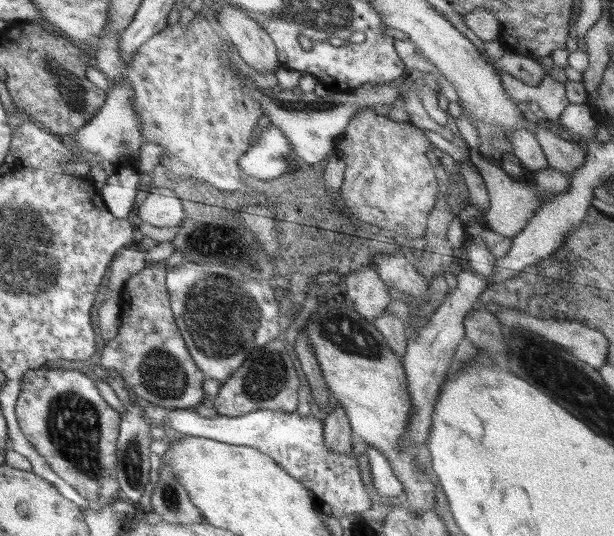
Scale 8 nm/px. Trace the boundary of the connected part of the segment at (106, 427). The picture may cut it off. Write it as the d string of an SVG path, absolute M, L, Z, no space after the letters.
M33 369L23 374L21 393L16 400L16 417L24 437L33 444L33 449L45 459L51 470L67 484L101 508L120 505L119 481L116 469L117 437L121 416L101 396L94 380L77 369Z

